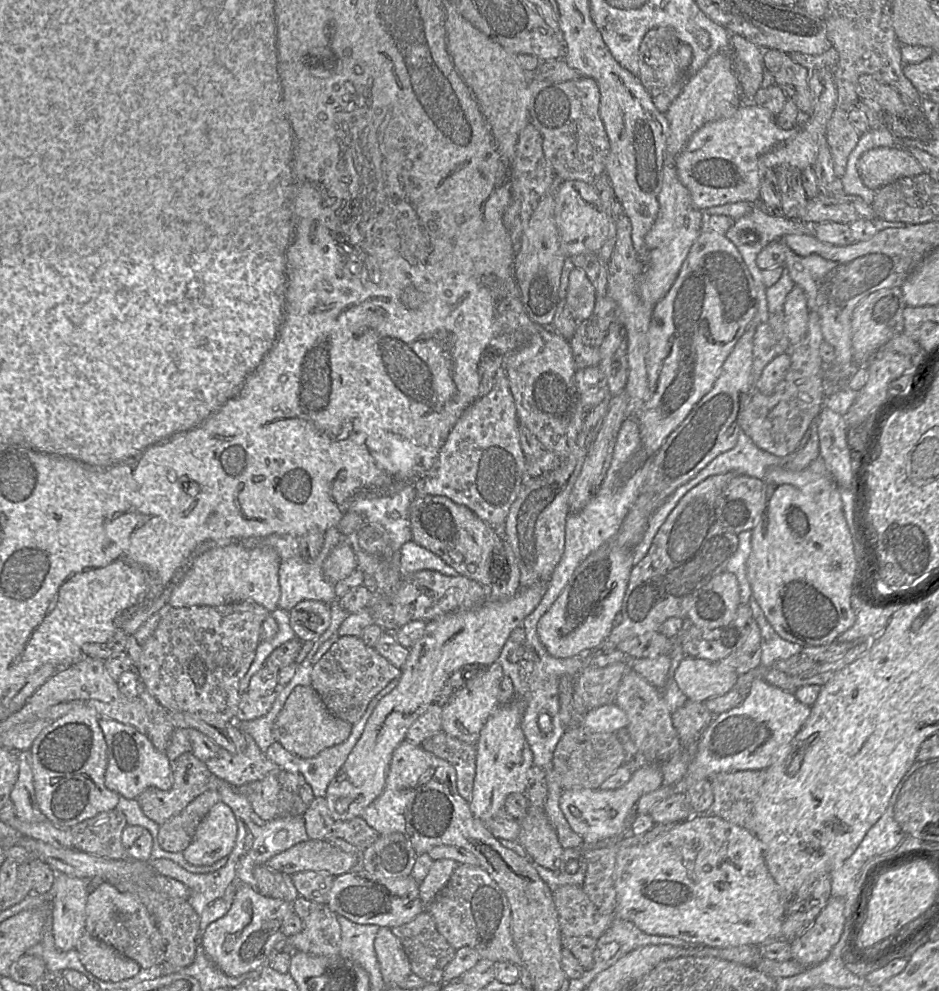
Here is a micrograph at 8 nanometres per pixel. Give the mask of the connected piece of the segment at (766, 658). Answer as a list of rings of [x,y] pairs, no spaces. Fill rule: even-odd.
[[[752,597],[748,605],[752,610],[752,617],[756,621],[761,634],[761,665],[771,668],[777,661],[785,660],[789,657],[799,654],[802,648],[798,644],[794,644],[782,639],[770,625],[766,619],[763,610]]]

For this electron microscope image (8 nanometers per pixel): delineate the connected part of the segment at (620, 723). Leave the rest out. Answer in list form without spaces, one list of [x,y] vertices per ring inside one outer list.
[[[607,704],[588,711],[582,724],[593,732],[617,733],[627,725],[627,716],[616,704]]]

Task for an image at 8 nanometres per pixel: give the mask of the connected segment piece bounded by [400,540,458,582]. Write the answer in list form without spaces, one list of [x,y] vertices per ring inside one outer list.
[[[413,540],[400,549],[400,582],[403,578],[421,570],[433,570],[446,576],[457,576],[458,572],[439,556],[418,545]]]

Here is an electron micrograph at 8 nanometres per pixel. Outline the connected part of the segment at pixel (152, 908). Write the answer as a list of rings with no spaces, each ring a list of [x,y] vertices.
[[[125,857],[115,860],[112,876],[106,881],[118,891],[136,896],[154,919],[166,943],[163,960],[164,974],[180,971],[191,965],[195,959],[200,919],[185,899],[172,897],[167,893],[168,877],[158,873],[150,861]]]

